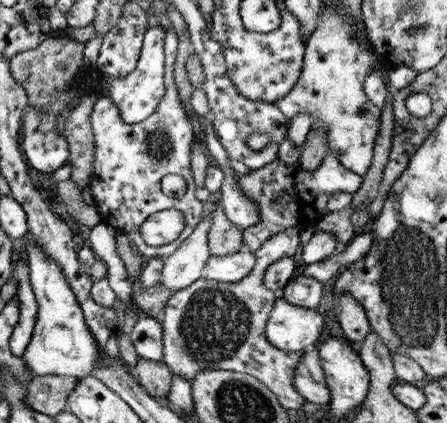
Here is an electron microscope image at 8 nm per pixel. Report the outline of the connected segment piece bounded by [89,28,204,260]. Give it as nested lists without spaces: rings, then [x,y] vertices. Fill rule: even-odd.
[[[174,28],[165,30],[165,96],[158,109],[145,121],[127,123],[121,117],[118,107],[111,98],[102,97],[95,101],[91,112],[91,125],[94,131],[95,154],[89,178],[95,206],[101,224],[111,226],[114,233],[125,234],[142,258],[164,258],[174,253],[189,234],[197,228],[202,218],[204,204],[196,198],[197,187],[190,172],[190,144],[195,138],[194,128],[180,106],[178,88],[174,83],[174,60],[180,48],[180,39]],[[166,174],[179,174],[187,183],[184,197],[168,197],[160,189],[160,180]],[[161,210],[181,210],[185,216],[185,227],[180,236],[164,246],[150,246],[141,235],[142,223],[155,212]]]

